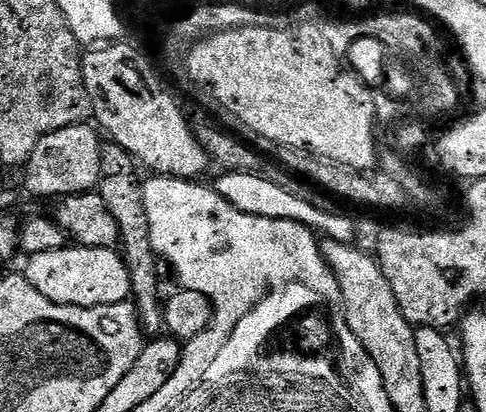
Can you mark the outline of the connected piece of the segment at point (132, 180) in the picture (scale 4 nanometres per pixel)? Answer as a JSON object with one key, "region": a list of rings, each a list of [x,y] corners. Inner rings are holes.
{"region":[[[108,140],[102,145],[102,168],[100,169],[100,185],[98,193],[102,200],[106,200],[106,208],[110,208],[110,216],[114,216],[115,223],[118,224],[120,233],[119,253],[124,259],[126,268],[130,272],[130,295],[131,301],[136,308],[136,314],[140,318],[140,325],[148,336],[156,336],[165,329],[164,324],[164,305],[162,296],[160,298],[160,270],[156,267],[158,263],[158,246],[157,243],[150,240],[150,219],[146,216],[146,204],[144,203],[144,187],[142,178],[136,175],[138,163],[131,154],[123,150],[116,142]]]}

